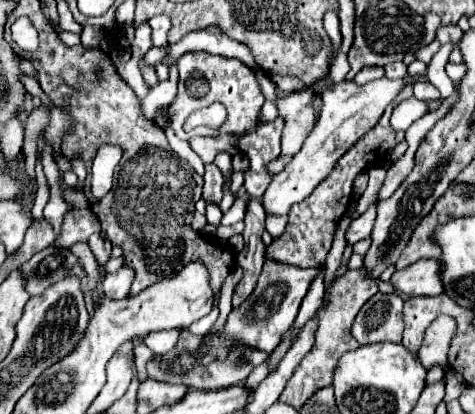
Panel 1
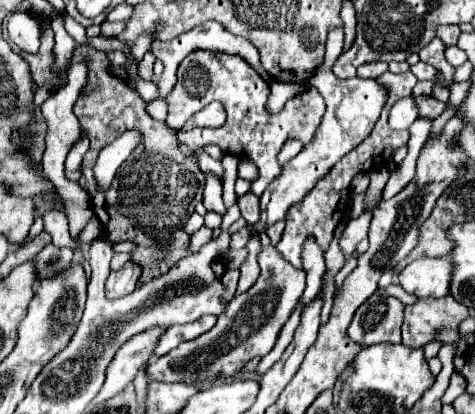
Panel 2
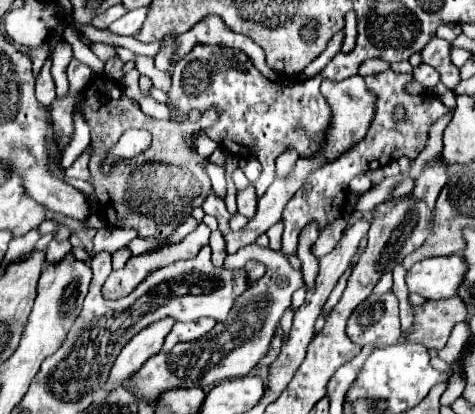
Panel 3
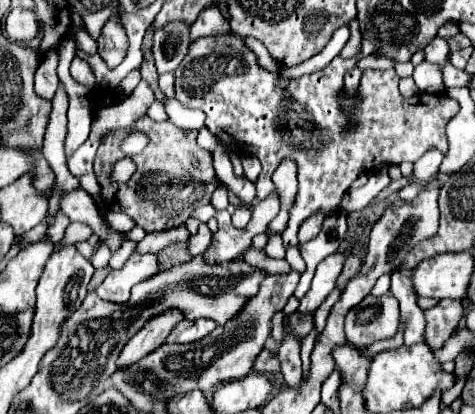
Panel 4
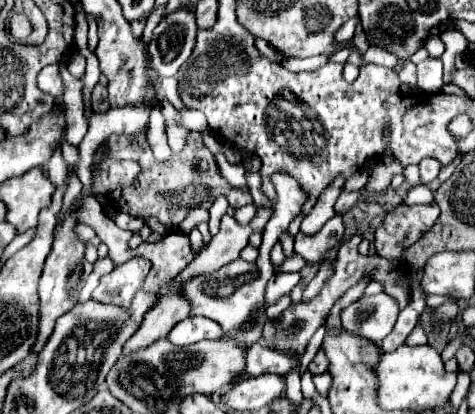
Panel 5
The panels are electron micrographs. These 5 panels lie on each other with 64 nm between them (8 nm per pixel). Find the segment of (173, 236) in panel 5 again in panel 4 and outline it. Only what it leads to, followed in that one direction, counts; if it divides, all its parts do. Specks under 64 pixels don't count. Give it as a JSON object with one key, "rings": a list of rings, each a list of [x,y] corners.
{"rings":[[[174,242],[174,244],[166,246],[162,252],[158,252],[158,260],[160,260],[158,272],[164,272],[174,266],[182,266],[182,264],[190,262],[192,256],[188,252],[188,242]]]}

